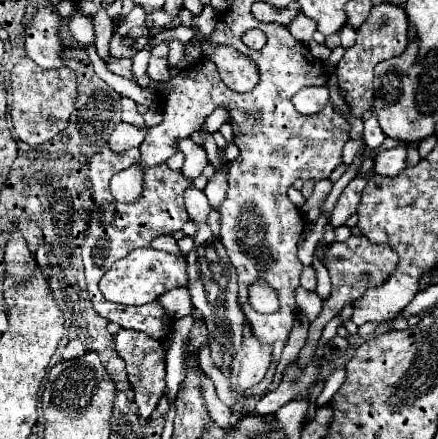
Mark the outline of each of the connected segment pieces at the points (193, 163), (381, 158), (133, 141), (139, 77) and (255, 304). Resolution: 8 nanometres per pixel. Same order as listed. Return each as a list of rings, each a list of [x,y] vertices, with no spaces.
[[[190,138],[180,140],[180,142],[178,142],[178,150],[182,150],[182,152],[184,152],[184,156],[186,156],[184,166],[182,166],[184,176],[190,176],[190,178],[200,176],[200,174],[202,174],[202,170],[208,166],[206,150],[204,150],[200,144],[192,142]]]
[[[406,146],[384,150],[374,158],[374,170],[380,176],[394,178],[406,168]]]
[[[120,122],[116,126],[116,130],[110,134],[110,148],[114,152],[124,152],[128,148],[134,148],[134,146],[140,146],[142,140],[146,138],[146,132],[148,128],[138,128],[138,126],[132,126],[132,124],[126,124],[126,122]]]
[[[150,40],[146,42],[146,46],[132,58],[132,62],[134,62],[134,78],[136,78],[136,84],[140,84],[142,88],[146,88],[148,84],[150,84],[150,80],[146,78],[146,66],[148,66],[148,58],[150,58],[150,50],[152,50],[152,46],[150,46]]]
[[[264,281],[254,282],[250,288],[250,306],[258,314],[271,314],[278,310],[279,299],[276,291],[267,286]]]

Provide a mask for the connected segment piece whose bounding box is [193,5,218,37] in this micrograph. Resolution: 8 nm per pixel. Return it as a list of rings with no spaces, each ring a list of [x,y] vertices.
[[[211,5],[204,6],[202,14],[198,20],[197,17],[193,18],[193,22],[198,26],[199,30],[205,36],[209,37],[213,32],[216,23],[218,22],[218,13],[211,7]]]

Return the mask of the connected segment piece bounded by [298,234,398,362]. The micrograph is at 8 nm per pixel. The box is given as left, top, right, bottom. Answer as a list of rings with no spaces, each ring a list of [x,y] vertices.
[[[362,234],[360,236],[350,236],[346,242],[334,242],[334,244],[328,244],[326,246],[326,260],[324,260],[328,272],[330,272],[330,278],[332,278],[332,292],[326,300],[322,300],[322,312],[318,314],[318,318],[310,324],[310,330],[308,330],[308,340],[304,344],[304,348],[300,350],[300,356],[298,356],[298,362],[310,362],[310,358],[314,356],[314,350],[316,350],[316,344],[322,336],[322,330],[324,326],[344,308],[344,306],[350,306],[354,304],[354,300],[358,300],[368,288],[372,286],[382,286],[392,270],[396,270],[398,266],[398,254],[396,250],[392,250],[392,246],[388,244],[374,244],[374,242],[368,242],[368,238],[364,238]]]

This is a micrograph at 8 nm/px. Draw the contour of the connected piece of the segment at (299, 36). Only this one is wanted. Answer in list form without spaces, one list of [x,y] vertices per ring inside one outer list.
[[[296,14],[296,18],[288,24],[288,28],[290,28],[290,32],[294,34],[296,40],[300,40],[300,42],[306,44],[306,42],[312,40],[312,34],[316,30],[316,22],[312,22],[310,18],[306,18],[304,14]]]

